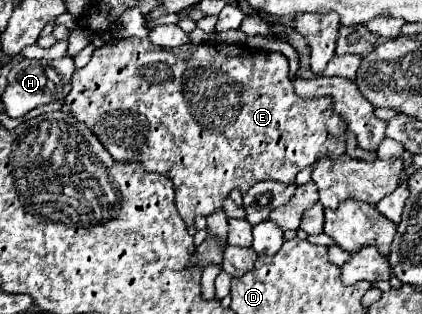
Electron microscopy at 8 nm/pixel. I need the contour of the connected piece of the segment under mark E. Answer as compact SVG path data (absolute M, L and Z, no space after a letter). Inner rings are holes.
M127 38L127 40L119 40L115 44L105 44L97 50L93 50L93 56L91 56L87 66L75 70L73 88L65 96L65 106L79 122L89 126L89 130L99 138L99 142L113 156L113 160L139 162L145 168L145 172L165 174L175 186L173 188L175 190L175 208L187 226L193 226L197 216L207 218L207 216L215 214L217 210L223 210L223 202L225 202L227 194L235 188L241 194L245 194L253 184L257 184L261 180L275 180L281 184L293 184L297 172L303 170L305 166L311 166L321 158L335 160L335 158L345 154L343 132L347 130L347 126L345 126L343 118L333 112L331 98L299 98L293 92L293 84L289 78L289 60L281 52L257 52L257 50L249 50L247 46L227 46L227 44L207 44L205 42L205 44L197 44L197 46L187 44L181 48L157 48L157 46L149 44L147 38L143 38L143 40L141 38ZM175 62L189 62L189 76L185 72L177 72Z

